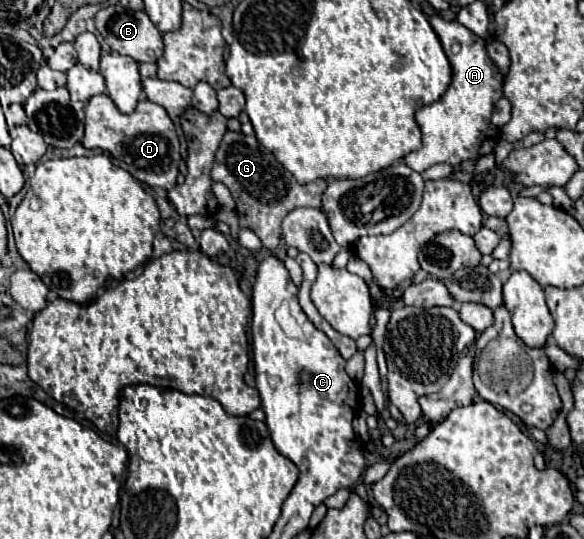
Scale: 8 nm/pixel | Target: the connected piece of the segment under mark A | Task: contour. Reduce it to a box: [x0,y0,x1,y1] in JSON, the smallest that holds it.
[403,16,503,172]

